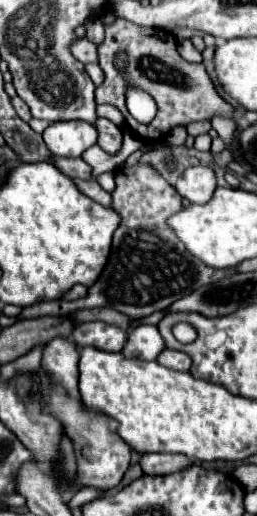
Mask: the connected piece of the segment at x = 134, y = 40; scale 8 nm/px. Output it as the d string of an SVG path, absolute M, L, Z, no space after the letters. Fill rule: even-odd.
M115 18L113 24L105 26L105 40L97 46L97 54L99 66L105 72L103 84L95 90L97 104L117 106L125 116L127 126L145 142L161 142L173 126L185 126L193 120L209 120L213 114L231 116L231 106L217 94L203 64L191 64L177 54L177 40L173 34L163 34L157 28L145 28L123 18ZM119 52L127 56L125 70L119 70L115 64ZM129 88L141 88L155 98L157 116L149 124L141 124L129 116L125 108L125 92Z

